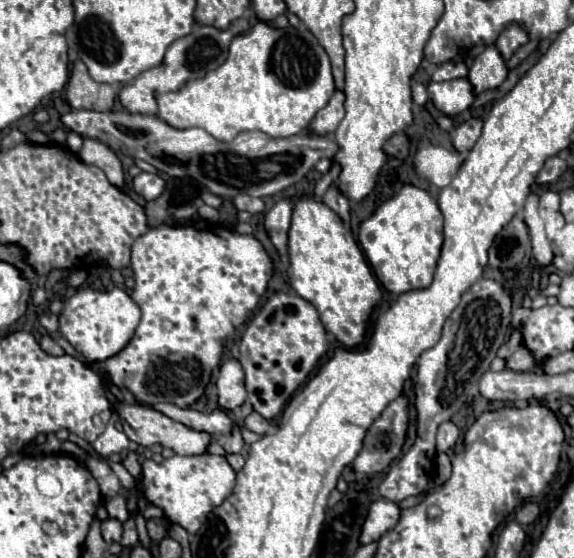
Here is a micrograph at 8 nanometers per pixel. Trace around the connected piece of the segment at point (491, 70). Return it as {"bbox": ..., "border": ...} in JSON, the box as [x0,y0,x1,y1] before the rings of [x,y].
{"bbox":[469,44,507,94],"border":[[[493,44],[487,46],[487,50],[475,58],[469,70],[469,82],[475,94],[499,88],[505,78],[507,78],[507,64]]]}

